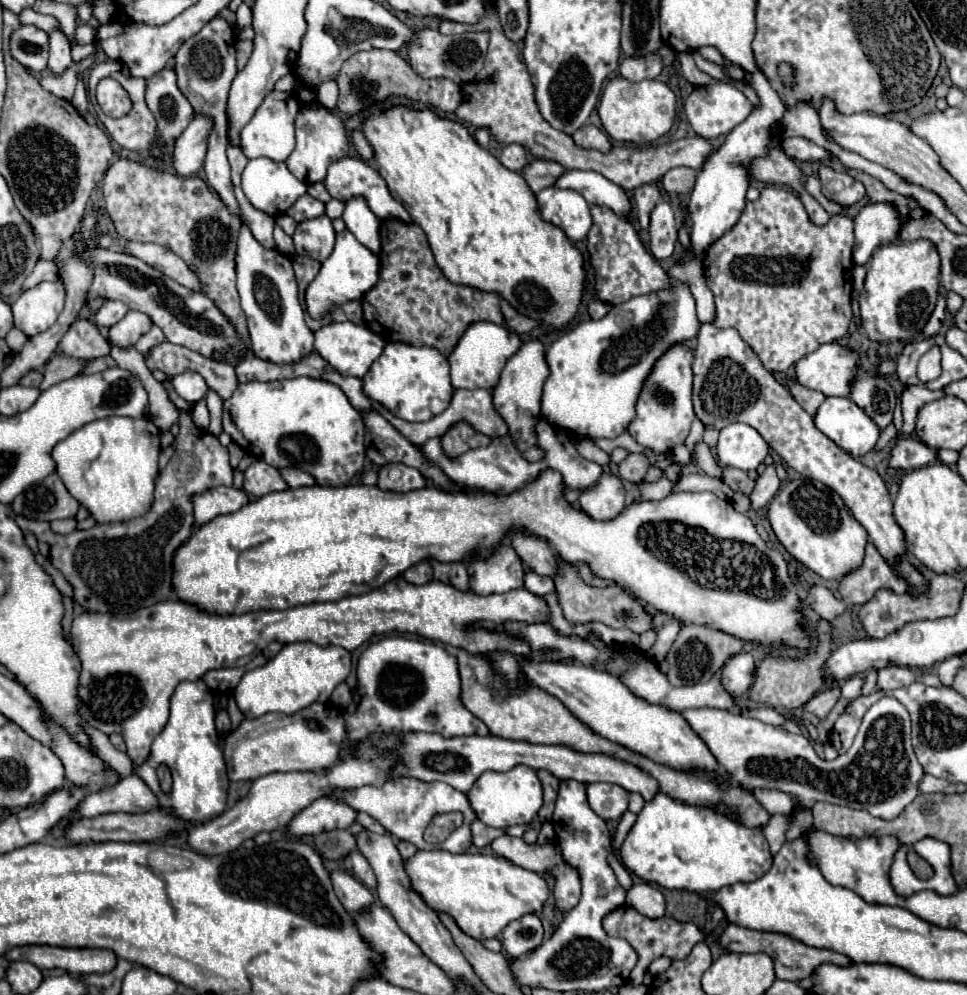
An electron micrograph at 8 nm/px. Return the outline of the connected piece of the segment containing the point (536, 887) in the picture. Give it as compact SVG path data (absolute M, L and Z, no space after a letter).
M420 850L406 860L406 872L414 890L432 910L450 914L456 924L476 940L498 936L512 920L538 912L550 896L548 884L540 874L520 868L502 856Z

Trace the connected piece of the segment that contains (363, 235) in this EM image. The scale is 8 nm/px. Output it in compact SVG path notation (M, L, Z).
M352 198L350 202L346 202L342 220L346 222L348 230L356 236L360 244L364 244L374 254L380 252L380 236L378 236L380 222L372 214L364 198Z

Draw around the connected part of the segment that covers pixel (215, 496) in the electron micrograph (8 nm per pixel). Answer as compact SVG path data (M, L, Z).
M228 486L210 488L208 492L194 496L194 524L208 524L220 514L238 512L244 504L248 504L248 496L244 490Z

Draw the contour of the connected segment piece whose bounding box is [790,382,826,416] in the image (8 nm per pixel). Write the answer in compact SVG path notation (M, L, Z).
M790 382L790 394L810 416L816 416L816 408L820 408L820 404L826 400L826 396L822 392L814 392L810 388L804 388L798 382Z

